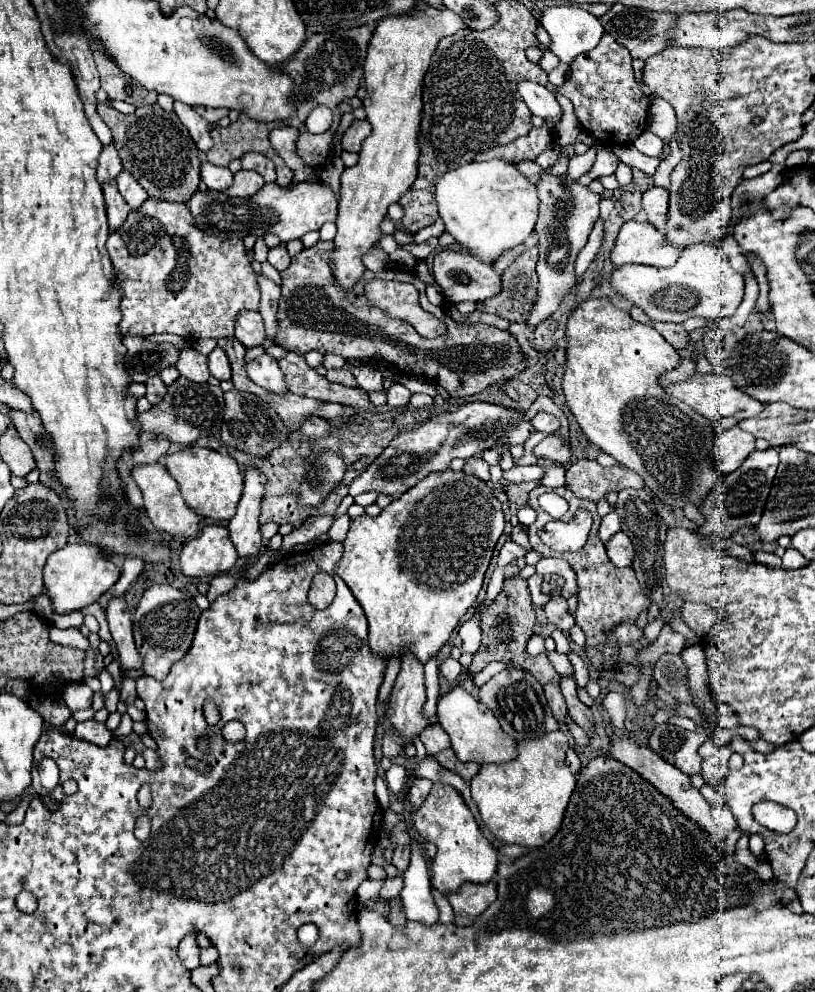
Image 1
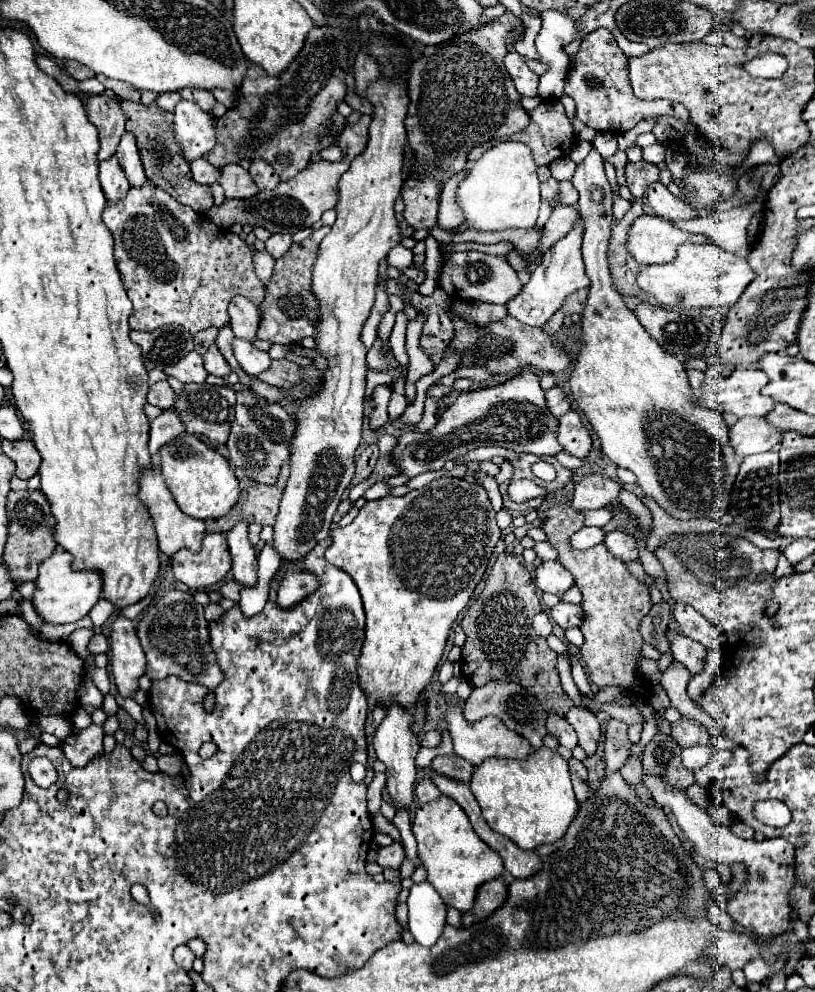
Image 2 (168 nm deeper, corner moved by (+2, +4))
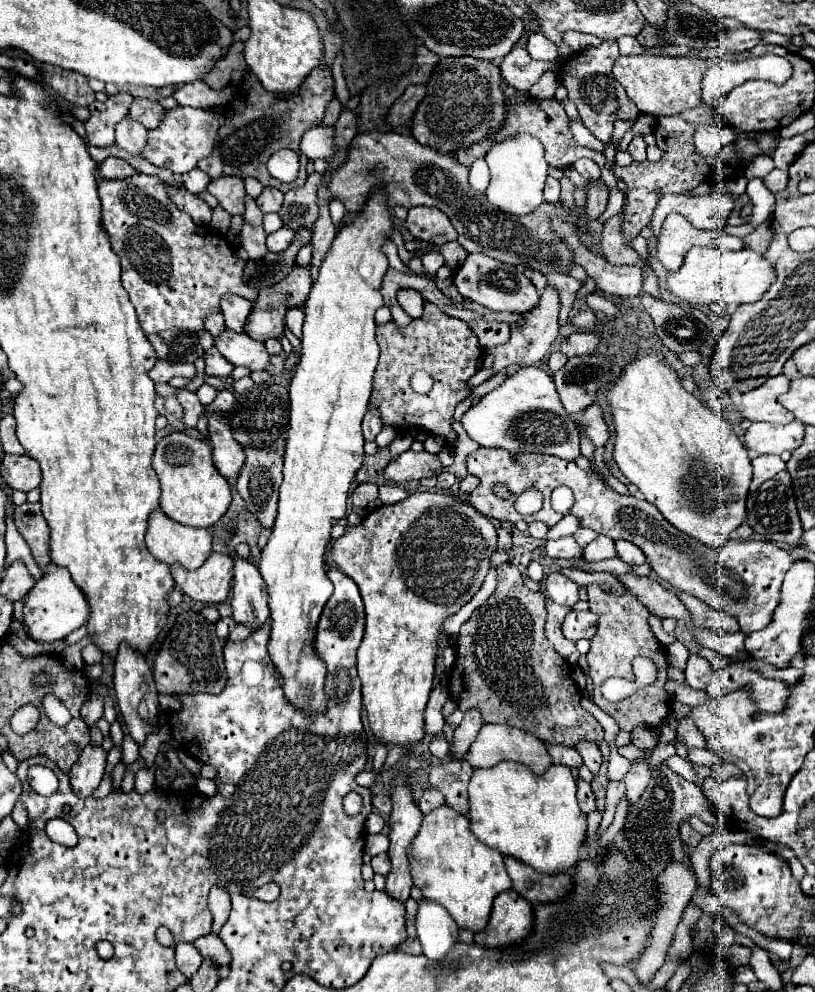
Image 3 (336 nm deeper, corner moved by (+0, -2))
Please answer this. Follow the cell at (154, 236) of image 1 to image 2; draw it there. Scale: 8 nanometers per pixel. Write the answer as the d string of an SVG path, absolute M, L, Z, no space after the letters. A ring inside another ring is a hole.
M153 183L131 187L125 199L119 203L107 203L103 221L115 239L115 261L121 273L123 287L133 303L131 329L153 331L163 325L183 325L187 331L197 333L207 327L223 327L229 323L227 305L235 295L251 297L259 307L263 303L265 285L257 281L253 267L253 251L241 241L239 235L229 229L217 227L207 217L195 213L191 207L177 203L169 193L161 191Z

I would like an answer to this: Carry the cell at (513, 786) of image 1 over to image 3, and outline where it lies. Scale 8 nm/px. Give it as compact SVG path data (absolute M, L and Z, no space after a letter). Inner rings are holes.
M501 761L489 769L475 769L469 781L471 831L489 847L501 851L503 855L513 855L539 871L557 873L561 869L571 869L575 867L575 861L579 861L577 853L587 833L585 813L579 809L575 791L575 777L565 765L551 765L543 775L535 775L525 765L511 761Z

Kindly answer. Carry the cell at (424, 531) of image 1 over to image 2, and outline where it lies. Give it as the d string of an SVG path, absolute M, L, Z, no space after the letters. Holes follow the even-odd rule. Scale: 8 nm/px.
M445 477L405 497L389 495L367 501L347 527L331 531L331 545L325 551L325 559L349 573L363 597L367 625L363 649L357 659L357 675L369 699L383 707L391 703L403 709L415 707L415 701L429 685L441 661L449 629L481 581L499 537L501 531L495 523L487 491L471 481Z

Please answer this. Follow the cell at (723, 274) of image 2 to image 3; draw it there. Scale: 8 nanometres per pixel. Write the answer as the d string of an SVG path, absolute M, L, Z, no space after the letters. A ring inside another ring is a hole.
M693 247L687 251L681 269L667 275L667 289L689 305L725 303L729 307L735 307L741 303L757 301L757 297L771 287L771 281L775 281L775 271L755 251Z

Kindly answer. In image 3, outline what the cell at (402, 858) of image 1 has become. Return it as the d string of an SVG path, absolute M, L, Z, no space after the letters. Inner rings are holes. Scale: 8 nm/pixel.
M379 853L379 855L375 855L373 859L371 859L371 865L373 865L373 869L375 869L375 873L381 873L381 875L389 875L389 871L391 871L391 861L389 861L389 855L387 853Z

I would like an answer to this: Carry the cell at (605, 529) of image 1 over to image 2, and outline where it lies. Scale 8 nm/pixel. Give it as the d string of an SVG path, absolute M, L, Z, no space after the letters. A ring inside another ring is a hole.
M583 527L583 529L579 529L579 531L575 531L571 535L569 543L571 543L573 549L583 551L583 549L589 549L589 547L595 547L595 545L603 543L603 537L605 537L603 529L599 529L599 527Z

